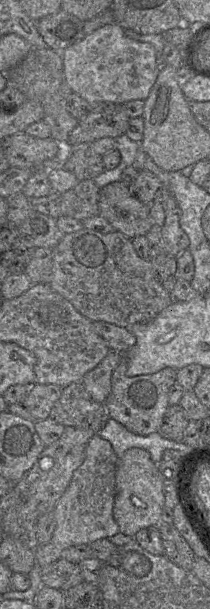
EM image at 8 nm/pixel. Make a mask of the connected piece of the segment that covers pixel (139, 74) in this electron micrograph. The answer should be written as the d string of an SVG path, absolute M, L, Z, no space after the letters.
M118 23L106 24L61 51L66 81L72 90L91 104L126 104L133 100L145 101L159 74L155 48L147 42L128 37Z

